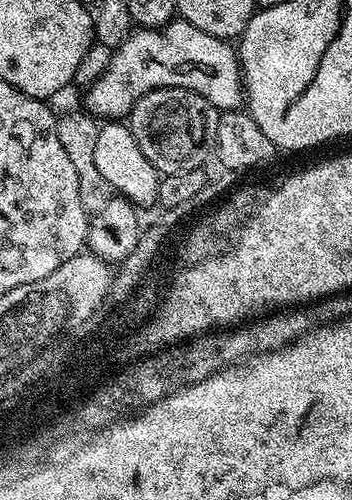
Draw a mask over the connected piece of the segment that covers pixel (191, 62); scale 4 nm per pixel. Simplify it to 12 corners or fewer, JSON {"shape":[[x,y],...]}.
{"shape":[[182,18],[136,27],[86,89],[115,122],[155,88],[245,100],[236,49]]}

